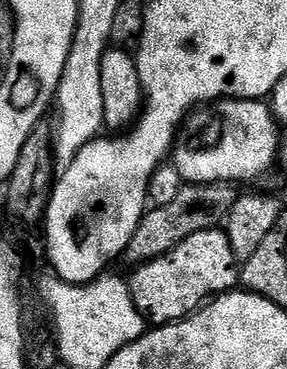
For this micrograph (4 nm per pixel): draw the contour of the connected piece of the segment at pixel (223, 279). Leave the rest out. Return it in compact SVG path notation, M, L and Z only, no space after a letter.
M223 229L194 232L178 248L131 271L132 299L152 324L171 324L196 313L209 300L237 289L241 267Z

